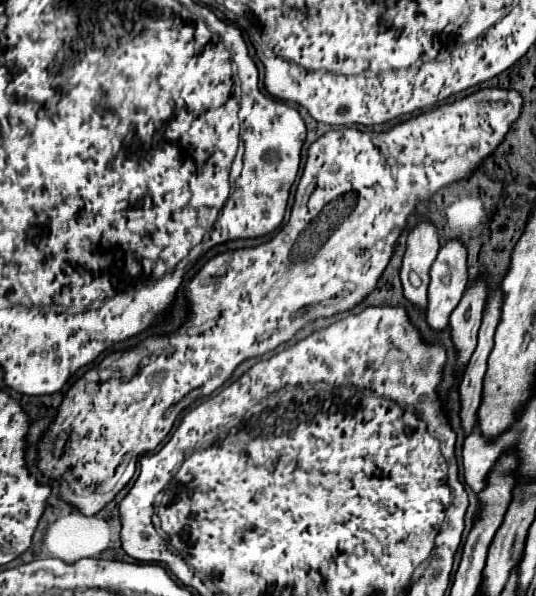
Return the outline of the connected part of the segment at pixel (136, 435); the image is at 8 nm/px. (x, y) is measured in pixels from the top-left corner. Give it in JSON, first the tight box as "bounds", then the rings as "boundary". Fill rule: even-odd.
{"bounds":[39,89,519,513],"boundary":[[[481,89],[461,101],[411,117],[385,133],[333,129],[321,135],[309,147],[309,157],[297,185],[289,223],[271,241],[259,247],[229,251],[213,257],[187,285],[191,319],[177,333],[149,337],[135,347],[133,353],[111,353],[97,369],[91,369],[83,379],[79,379],[65,395],[57,419],[47,431],[45,445],[39,453],[41,471],[51,477],[59,477],[73,469],[81,483],[89,489],[87,497],[99,499],[99,507],[95,507],[95,511],[85,509],[83,513],[97,513],[129,483],[135,473],[137,455],[153,451],[171,431],[177,413],[189,407],[197,397],[209,395],[221,387],[241,361],[273,351],[279,343],[289,341],[307,321],[345,311],[373,291],[377,279],[389,263],[397,237],[401,235],[407,217],[415,211],[417,203],[431,197],[443,185],[459,181],[477,169],[481,161],[503,141],[511,123],[519,117],[519,111],[519,93]],[[359,179],[369,179],[369,187]],[[303,237],[311,245],[303,245]],[[61,439],[67,441],[65,455],[57,457],[55,449]],[[117,467],[121,467],[121,473],[117,475],[117,483],[111,487],[109,483],[115,479],[113,473]]]}

